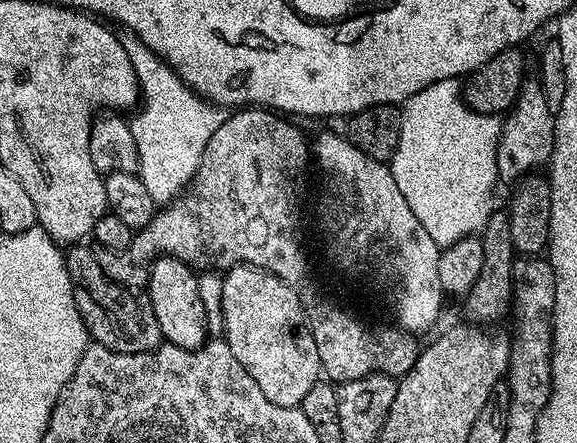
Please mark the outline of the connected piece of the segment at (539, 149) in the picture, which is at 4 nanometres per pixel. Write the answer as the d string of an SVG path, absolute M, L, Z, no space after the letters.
M525 80L515 105L508 110L500 126L498 155L496 156L496 176L501 182L515 183L522 177L535 174L536 169L547 166L552 160L556 119L554 111L547 106L546 95L539 80Z

